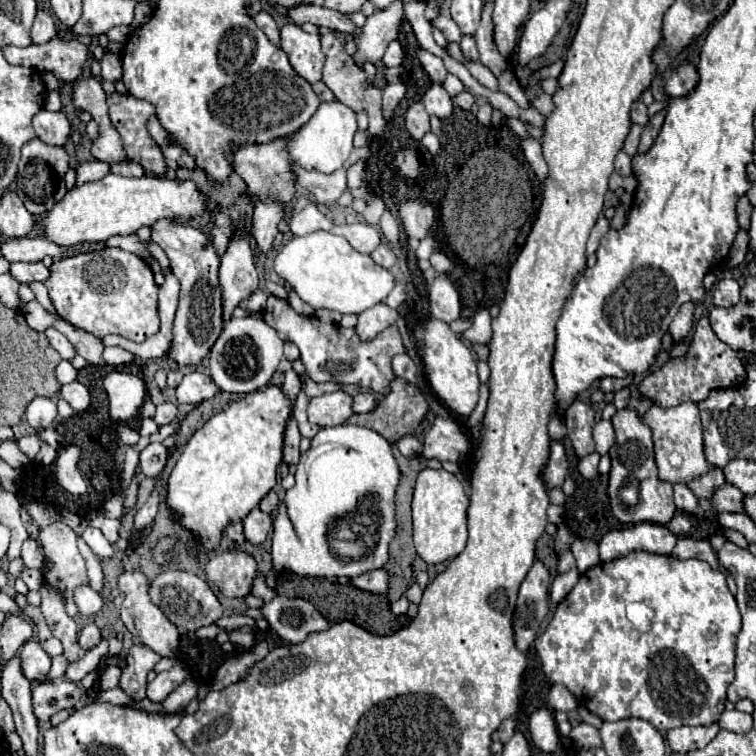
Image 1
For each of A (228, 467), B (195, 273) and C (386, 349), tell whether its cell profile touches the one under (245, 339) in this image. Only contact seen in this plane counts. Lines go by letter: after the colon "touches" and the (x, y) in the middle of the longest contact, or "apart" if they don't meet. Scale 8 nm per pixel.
A: touches (253, 390)
B: touches (215, 339)
C: touches (274, 329)

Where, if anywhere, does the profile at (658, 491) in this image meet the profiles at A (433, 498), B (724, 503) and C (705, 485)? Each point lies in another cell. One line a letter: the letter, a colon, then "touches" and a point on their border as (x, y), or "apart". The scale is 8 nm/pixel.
A: apart
B: apart
C: apart

